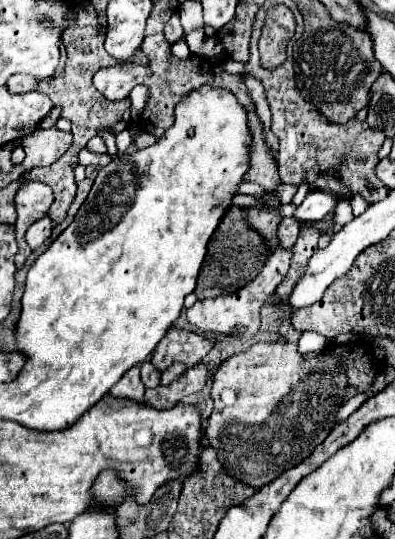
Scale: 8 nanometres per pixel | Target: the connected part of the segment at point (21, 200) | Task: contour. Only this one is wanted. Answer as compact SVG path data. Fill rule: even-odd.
M23 181L16 192L16 240L18 240L18 252L16 252L16 266L22 268L26 256L32 252L30 246L24 242L24 234L32 222L42 218L50 204L54 200L52 188L40 181Z

